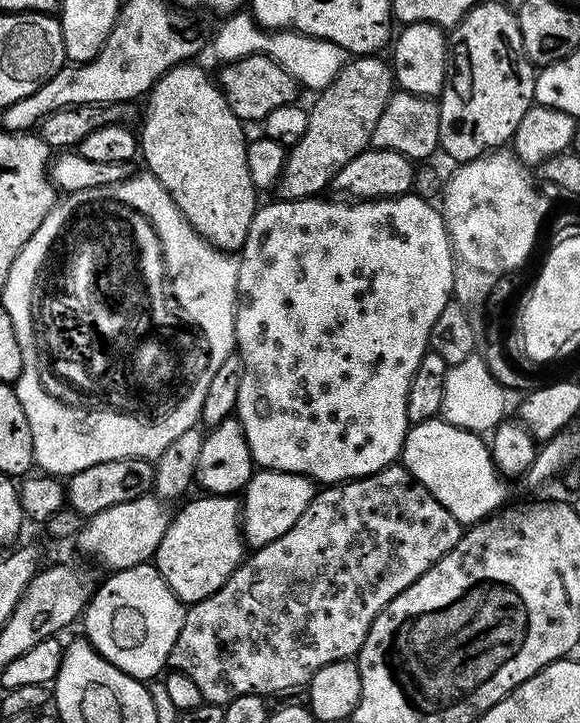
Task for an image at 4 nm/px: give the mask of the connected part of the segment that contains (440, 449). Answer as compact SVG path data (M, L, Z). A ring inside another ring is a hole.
M443 418L411 425L404 439L404 449L400 451L400 460L404 469L422 482L422 486L426 486L426 490L454 514L461 526L487 520L507 501L504 500L508 496L508 488L504 485L507 483L494 466L485 437L454 426Z

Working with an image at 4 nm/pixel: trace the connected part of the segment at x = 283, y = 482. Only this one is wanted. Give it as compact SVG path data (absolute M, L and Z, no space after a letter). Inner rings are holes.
M278 470L253 471L250 482L244 487L240 505L240 531L244 533L244 542L249 549L255 550L282 538L298 518L302 518L306 506L316 497L318 488L313 480L302 474L290 474Z

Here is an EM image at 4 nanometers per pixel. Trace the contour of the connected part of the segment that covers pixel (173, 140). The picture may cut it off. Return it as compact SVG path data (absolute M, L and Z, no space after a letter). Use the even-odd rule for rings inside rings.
M185 62L178 68L171 68L152 87L146 103L148 109L142 112L144 125L138 128L138 152L142 160L144 156L144 164L148 167L145 169L168 191L178 210L206 243L221 252L239 253L258 207L258 189L254 182L250 182L250 169L246 166L249 137L244 136L245 125L236 117L234 110L230 110L224 91L196 62Z

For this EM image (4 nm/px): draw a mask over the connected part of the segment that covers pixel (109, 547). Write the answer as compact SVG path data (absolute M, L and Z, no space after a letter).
M155 494L134 498L134 502L122 502L122 506L110 506L110 510L87 517L84 529L74 541L75 547L105 564L108 570L149 563L156 555L158 542L162 542L162 534L168 529L170 512L164 508L167 508L165 501Z

